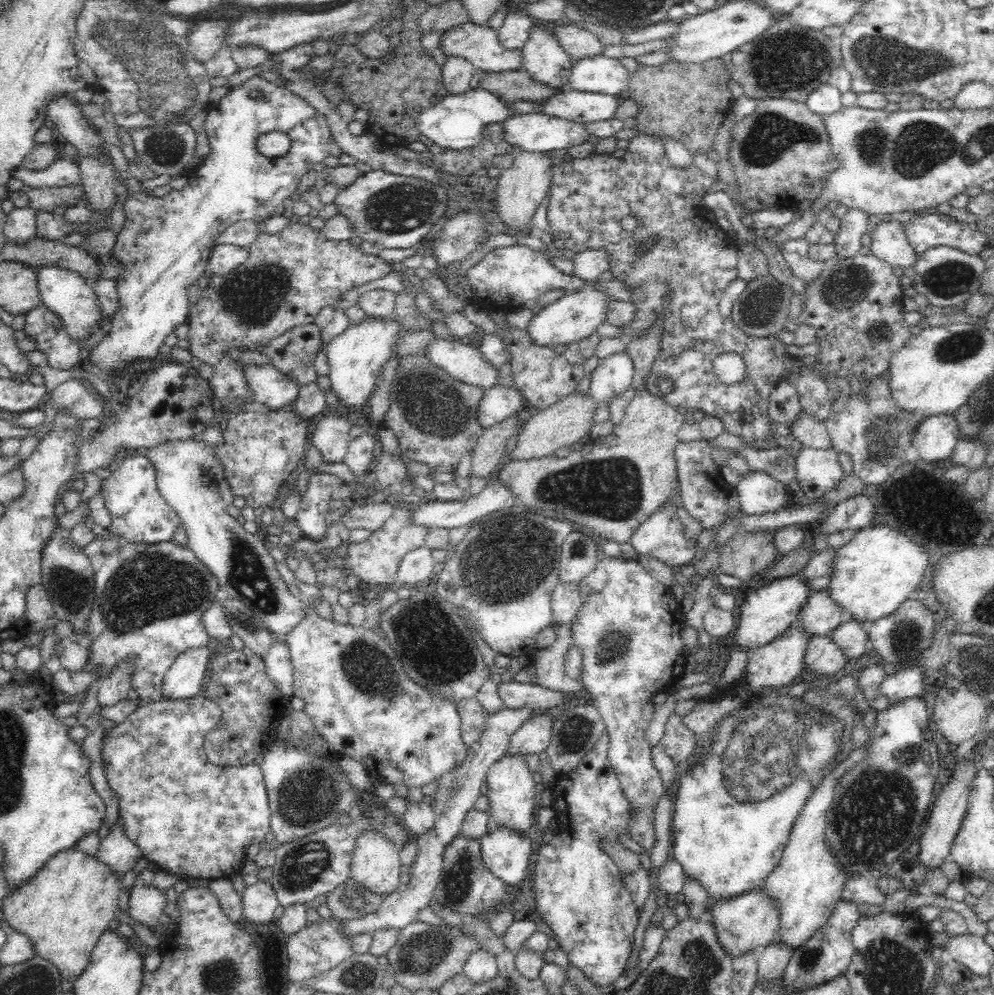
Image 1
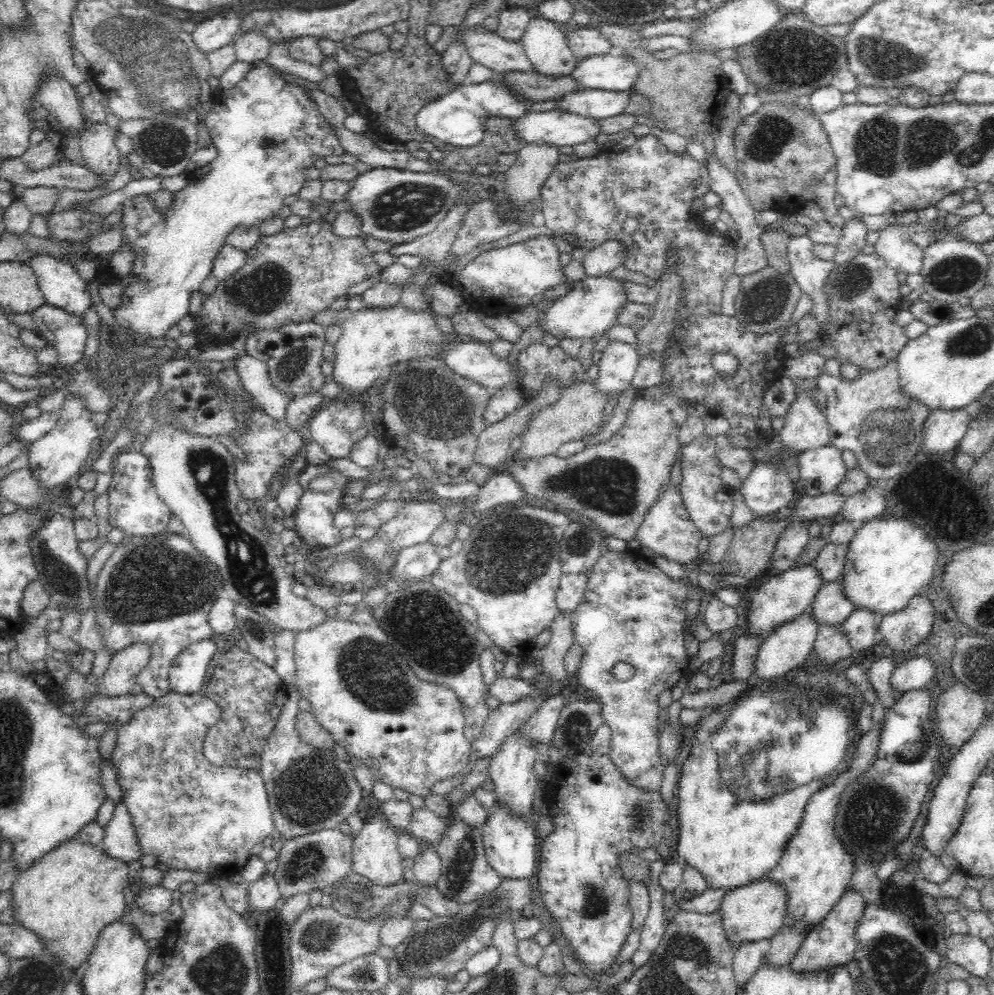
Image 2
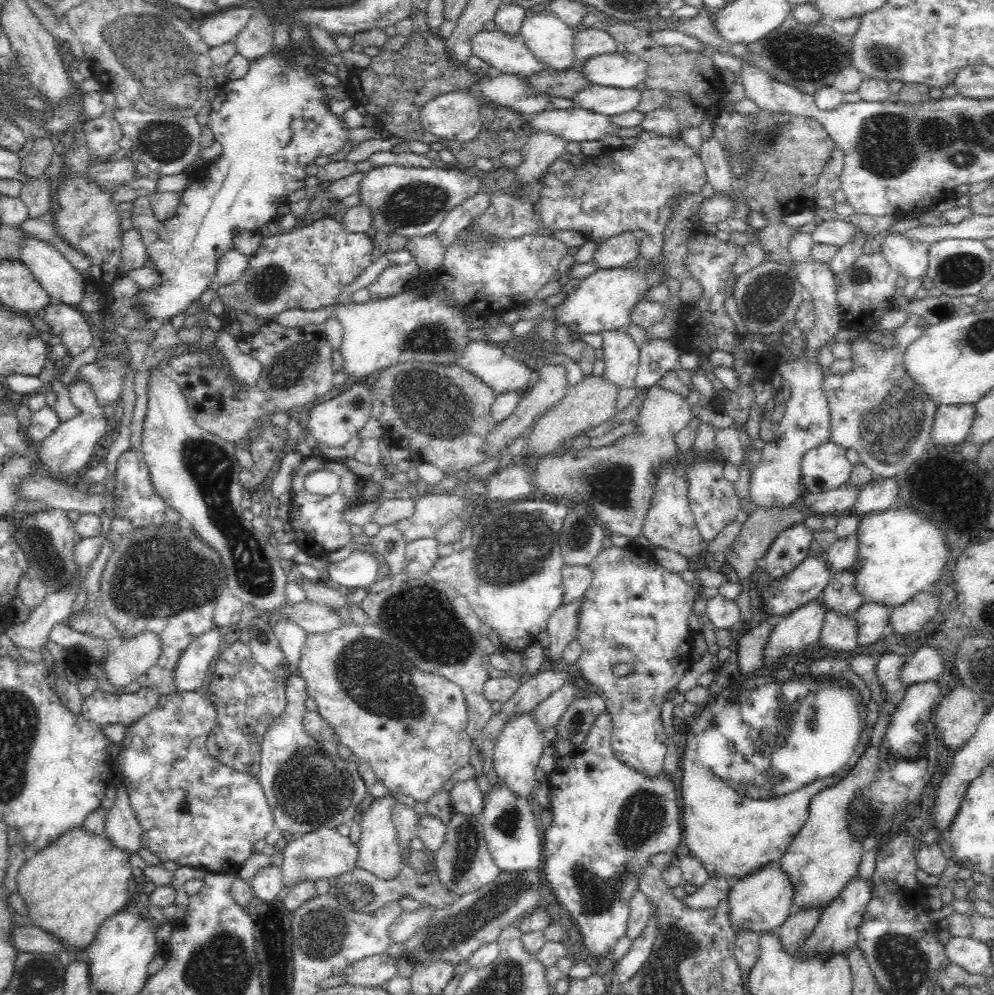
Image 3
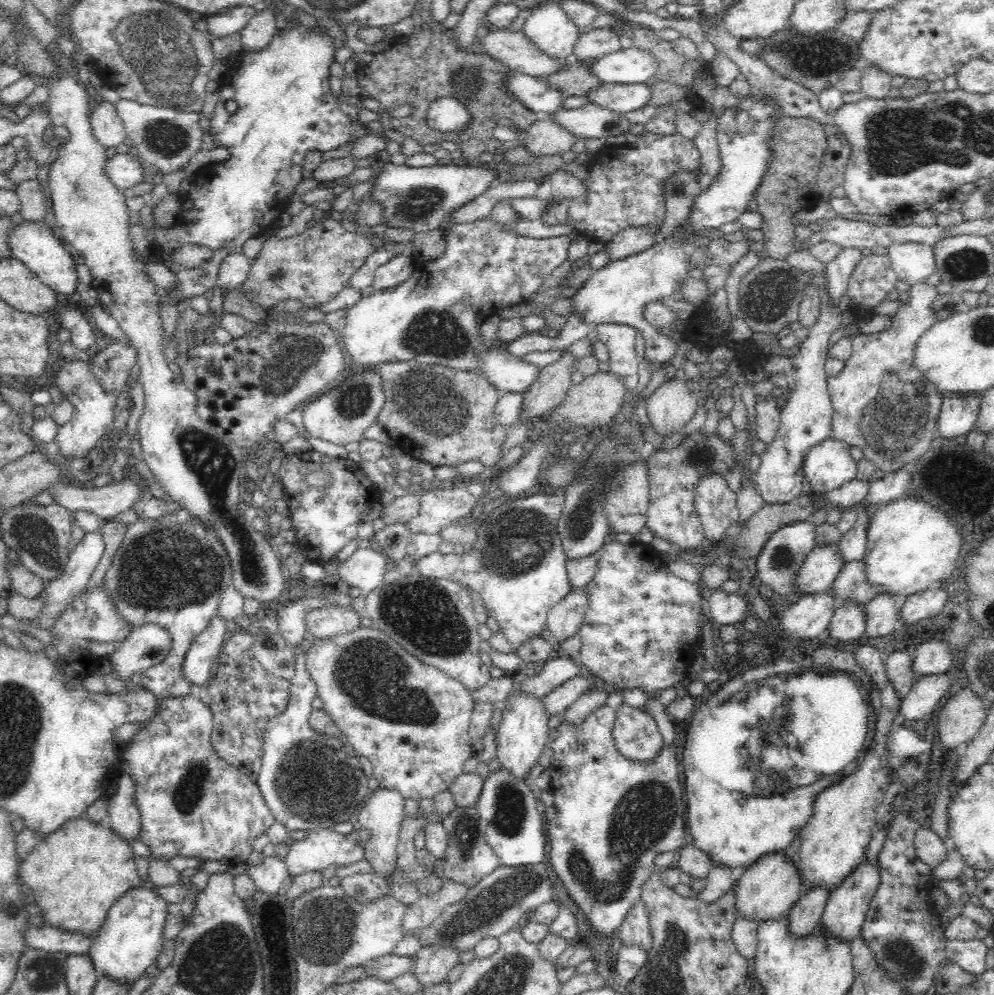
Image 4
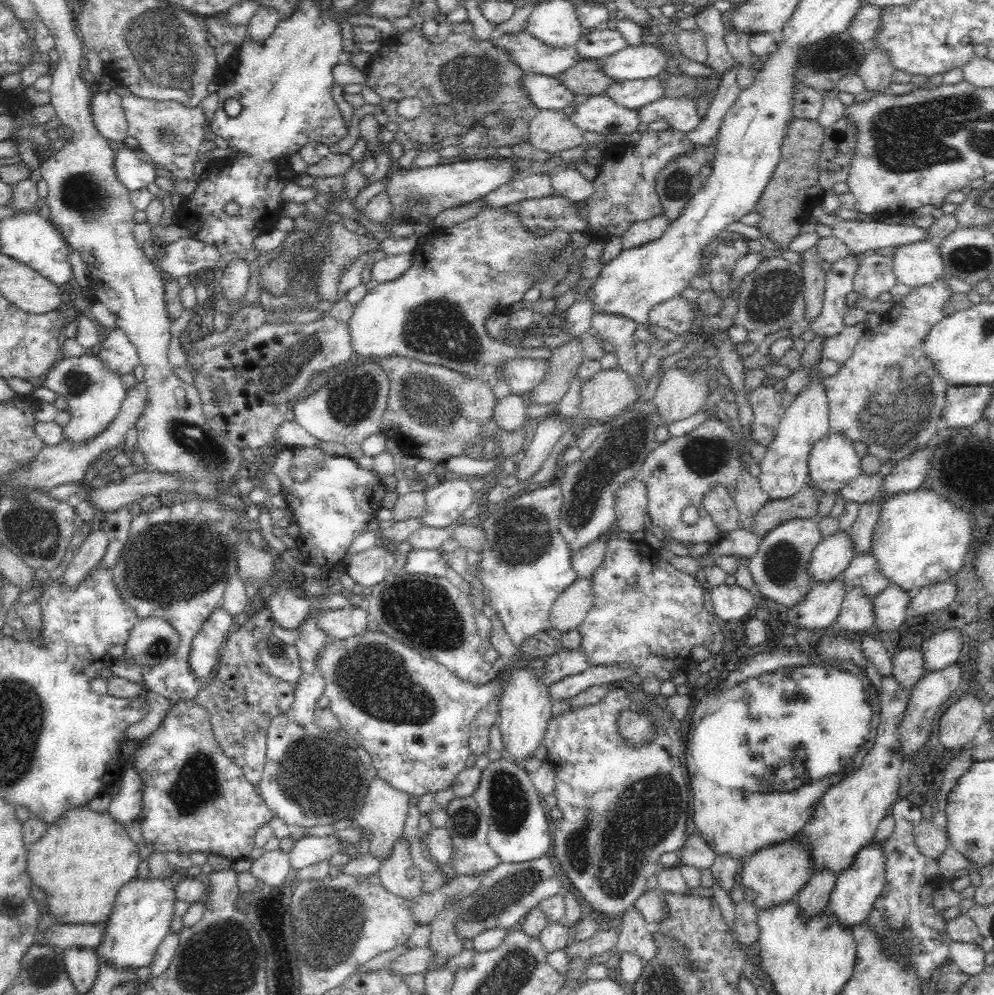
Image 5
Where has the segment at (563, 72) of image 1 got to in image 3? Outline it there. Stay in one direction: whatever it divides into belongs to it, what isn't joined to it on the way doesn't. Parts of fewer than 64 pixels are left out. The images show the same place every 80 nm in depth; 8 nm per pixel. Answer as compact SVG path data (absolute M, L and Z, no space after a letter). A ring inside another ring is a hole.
M547 4L532 16L526 16L520 30L528 48L550 70L575 66L573 44L576 29L547 8Z

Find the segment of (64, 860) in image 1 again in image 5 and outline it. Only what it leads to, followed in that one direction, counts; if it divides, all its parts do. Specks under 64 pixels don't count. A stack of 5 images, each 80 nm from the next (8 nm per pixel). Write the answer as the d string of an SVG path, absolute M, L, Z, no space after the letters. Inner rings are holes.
M80 804L68 808L60 818L48 825L40 840L28 846L27 871L31 882L48 893L48 899L43 904L58 922L107 922L120 886L138 874L140 852L137 846L128 835L127 826L118 822L107 810L95 811L88 804Z

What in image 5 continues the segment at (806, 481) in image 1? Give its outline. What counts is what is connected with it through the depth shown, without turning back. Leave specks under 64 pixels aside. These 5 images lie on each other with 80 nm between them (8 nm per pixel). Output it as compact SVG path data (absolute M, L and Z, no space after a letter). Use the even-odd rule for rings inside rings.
M828 431L826 436L822 436L822 439L817 440L812 447L809 459L809 482L808 484L816 488L819 493L834 493L843 489L852 479L856 478L861 474L861 458L858 457L854 447L852 446L854 442L850 440L845 434L841 432Z

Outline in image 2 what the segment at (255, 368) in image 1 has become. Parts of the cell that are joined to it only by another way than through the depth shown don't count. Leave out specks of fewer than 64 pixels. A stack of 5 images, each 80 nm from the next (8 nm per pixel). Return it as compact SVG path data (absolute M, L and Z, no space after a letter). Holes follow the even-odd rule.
M248 353L234 356L236 373L246 392L253 396L254 402L272 419L282 421L288 404L288 397L274 388L268 379L265 362Z

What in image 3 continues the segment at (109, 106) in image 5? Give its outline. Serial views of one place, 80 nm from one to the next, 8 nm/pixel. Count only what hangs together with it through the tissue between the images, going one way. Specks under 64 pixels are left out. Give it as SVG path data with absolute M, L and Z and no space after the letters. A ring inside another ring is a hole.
M102 114L96 118L84 119L83 129L86 134L86 145L92 155L101 163L114 159L114 154L121 148L123 138L121 124L113 115Z

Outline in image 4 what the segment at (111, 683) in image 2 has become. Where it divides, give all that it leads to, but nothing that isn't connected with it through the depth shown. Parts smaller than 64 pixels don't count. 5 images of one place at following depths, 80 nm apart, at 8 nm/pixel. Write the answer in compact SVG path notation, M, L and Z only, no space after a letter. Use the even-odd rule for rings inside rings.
M145 623L132 629L126 640L119 644L118 650L108 658L108 661L112 662L111 672L108 673L111 673L113 677L120 677L126 682L132 674L142 673L146 668L163 662L170 652L172 652L172 635L166 629L162 629L160 625Z

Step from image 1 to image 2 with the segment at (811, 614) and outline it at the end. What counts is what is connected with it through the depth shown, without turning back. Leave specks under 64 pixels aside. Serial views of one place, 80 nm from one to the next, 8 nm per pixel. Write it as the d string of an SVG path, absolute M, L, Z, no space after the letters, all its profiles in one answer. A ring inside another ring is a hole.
M843 575L820 585L814 602L809 610L814 614L816 623L844 623L855 609L853 602L845 595Z

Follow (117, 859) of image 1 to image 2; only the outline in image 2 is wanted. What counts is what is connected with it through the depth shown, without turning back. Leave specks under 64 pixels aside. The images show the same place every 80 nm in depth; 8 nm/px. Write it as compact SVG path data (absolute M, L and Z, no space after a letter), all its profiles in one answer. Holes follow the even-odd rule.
M122 799L115 804L110 821L103 832L105 835L101 846L108 856L122 862L132 862L143 855L132 817Z

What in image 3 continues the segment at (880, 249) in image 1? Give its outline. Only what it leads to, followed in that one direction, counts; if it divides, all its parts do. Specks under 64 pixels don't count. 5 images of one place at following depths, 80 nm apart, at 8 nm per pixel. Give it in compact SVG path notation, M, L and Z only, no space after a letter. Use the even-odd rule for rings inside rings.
M888 233L881 241L881 253L899 276L918 279L927 274L929 258L928 245L910 240L898 233Z

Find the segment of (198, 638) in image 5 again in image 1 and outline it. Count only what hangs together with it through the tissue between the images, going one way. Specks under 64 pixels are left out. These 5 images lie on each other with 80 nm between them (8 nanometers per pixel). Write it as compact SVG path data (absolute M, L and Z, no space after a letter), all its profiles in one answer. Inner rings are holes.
M214 646L192 648L180 654L164 676L162 697L166 699L193 698L201 695L202 682Z

